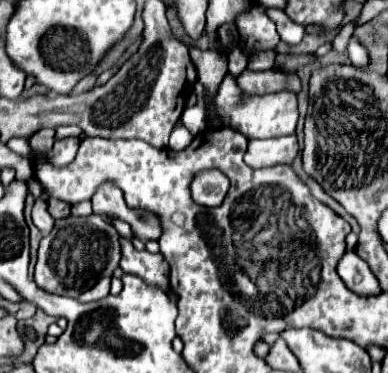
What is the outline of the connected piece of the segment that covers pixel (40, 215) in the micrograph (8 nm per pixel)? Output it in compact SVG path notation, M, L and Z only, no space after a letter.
M44 193L44 201L36 201L32 209L32 221L42 231L42 235L48 235L48 231L54 227L54 219L48 213L48 193Z

